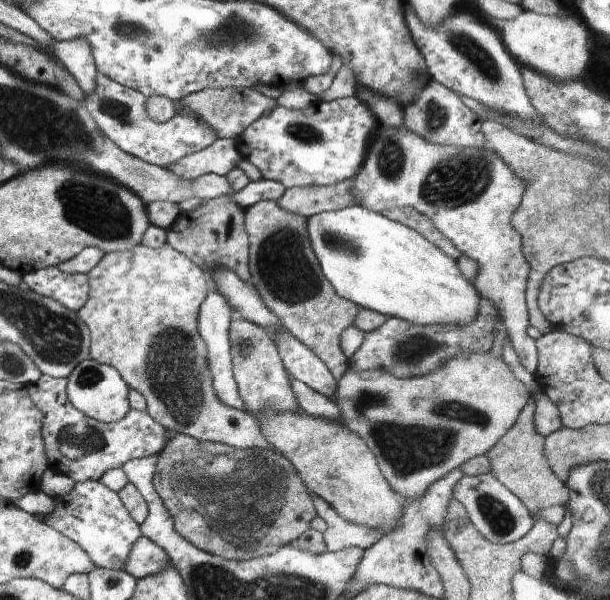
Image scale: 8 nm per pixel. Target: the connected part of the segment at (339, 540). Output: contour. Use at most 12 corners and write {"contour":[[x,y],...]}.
{"contour":[[319,495],[310,497],[327,524],[322,535],[329,553],[367,550],[383,536],[343,520]]}

